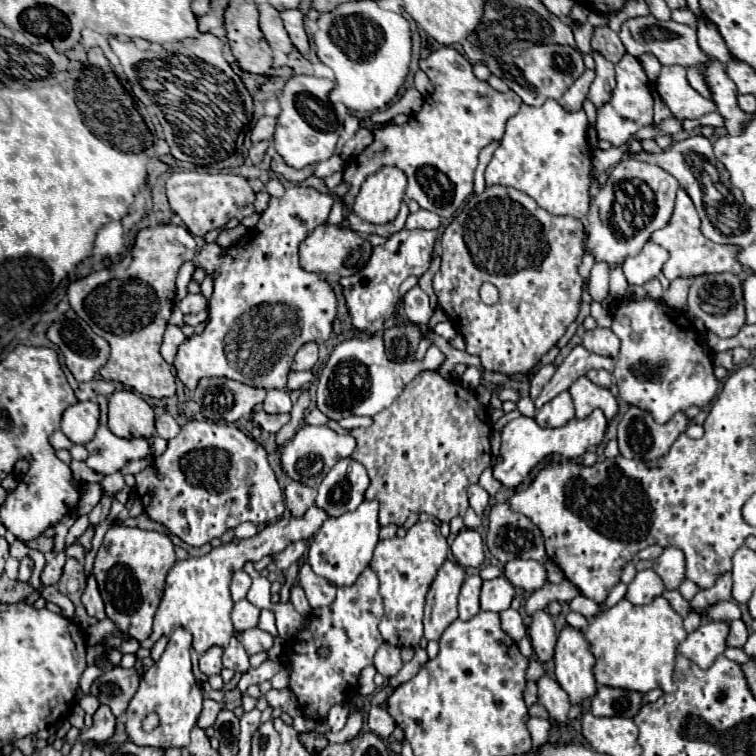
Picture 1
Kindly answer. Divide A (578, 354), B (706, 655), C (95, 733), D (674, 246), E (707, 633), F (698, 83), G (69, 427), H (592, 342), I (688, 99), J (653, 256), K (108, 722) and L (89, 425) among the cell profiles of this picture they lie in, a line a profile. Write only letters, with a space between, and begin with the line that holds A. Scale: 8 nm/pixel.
A
B E
C K
D
F
G L
H
I
J

